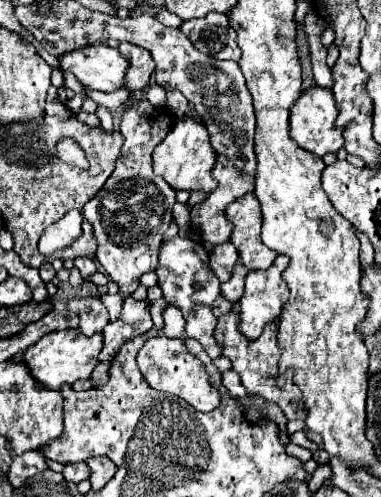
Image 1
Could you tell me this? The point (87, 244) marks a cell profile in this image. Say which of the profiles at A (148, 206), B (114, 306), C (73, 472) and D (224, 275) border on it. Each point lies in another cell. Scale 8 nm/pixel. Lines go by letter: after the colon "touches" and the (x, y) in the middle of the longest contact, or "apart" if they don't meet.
A: touches (79, 236)
B: apart
C: apart
D: apart

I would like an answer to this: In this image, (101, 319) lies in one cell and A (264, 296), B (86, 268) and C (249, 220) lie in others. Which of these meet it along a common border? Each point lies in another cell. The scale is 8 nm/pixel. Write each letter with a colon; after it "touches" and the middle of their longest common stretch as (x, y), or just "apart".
A: apart
B: apart
C: apart

